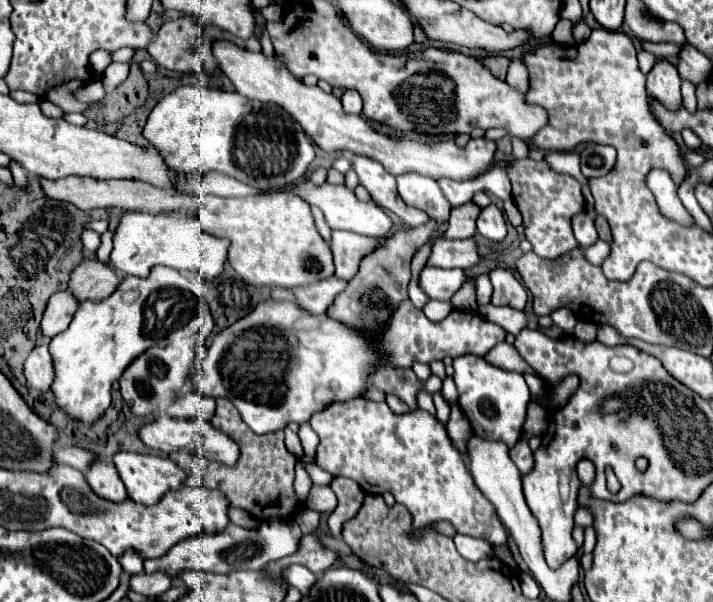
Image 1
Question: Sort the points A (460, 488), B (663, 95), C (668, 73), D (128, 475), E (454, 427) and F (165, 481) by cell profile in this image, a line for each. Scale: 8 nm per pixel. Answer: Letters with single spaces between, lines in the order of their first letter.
A
B C
D F
E

